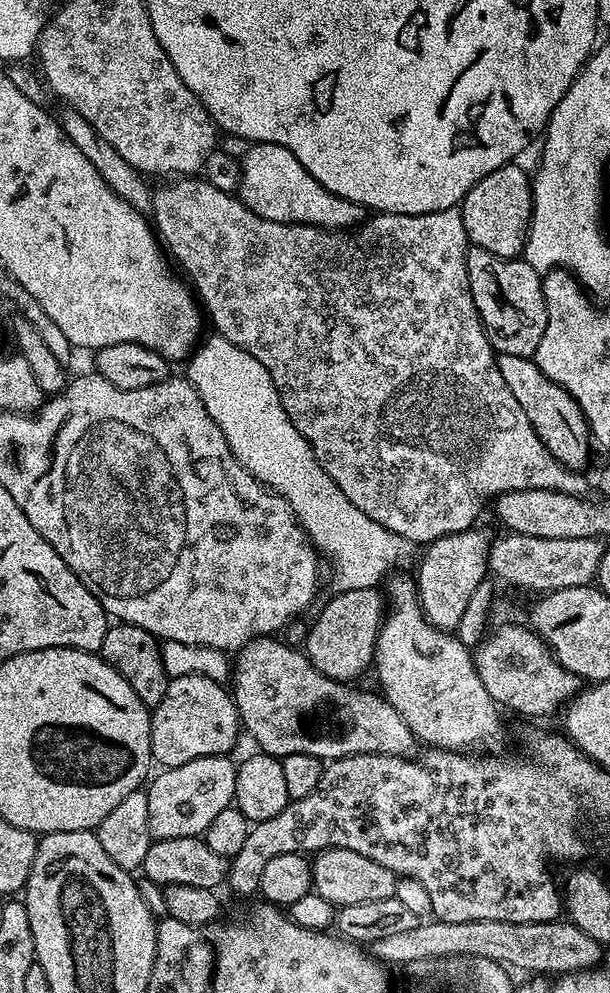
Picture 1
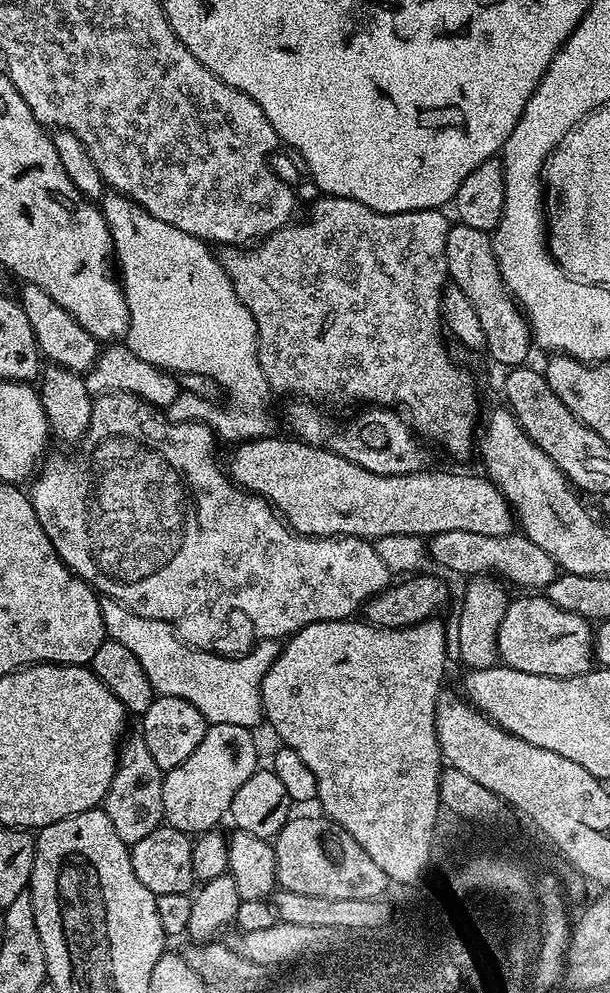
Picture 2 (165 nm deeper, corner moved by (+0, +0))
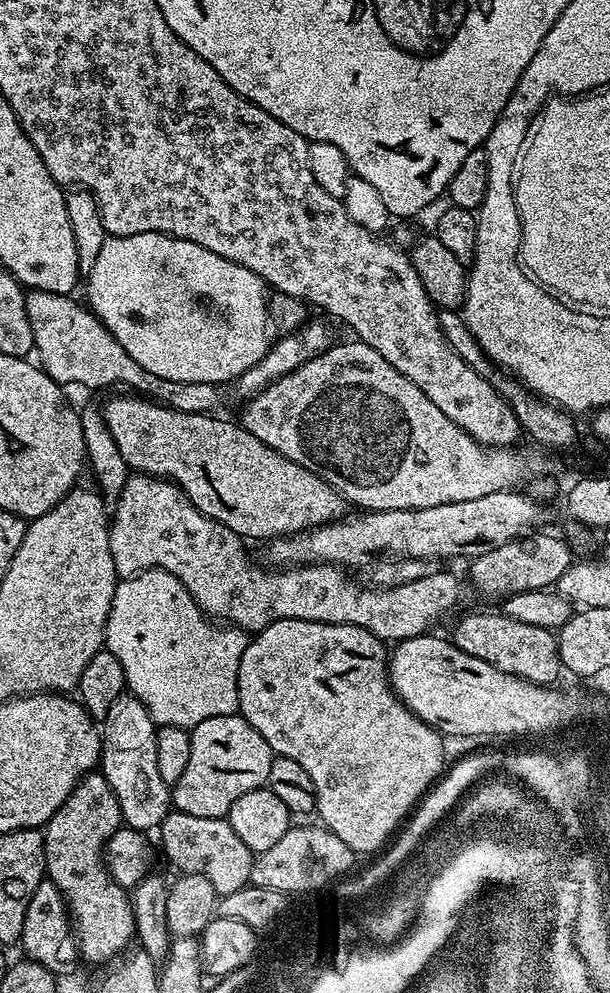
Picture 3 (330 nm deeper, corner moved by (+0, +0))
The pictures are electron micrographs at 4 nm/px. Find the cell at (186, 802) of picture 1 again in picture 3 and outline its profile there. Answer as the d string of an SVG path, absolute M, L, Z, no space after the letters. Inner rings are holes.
M219 716L206 718L206 722L198 722L196 728L190 732L190 763L186 766L186 774L171 789L172 808L177 812L194 814L198 818L224 818L227 817L230 806L242 798L242 794L250 794L250 790L263 788L268 783L270 766L274 759L272 747L244 721L243 716Z

